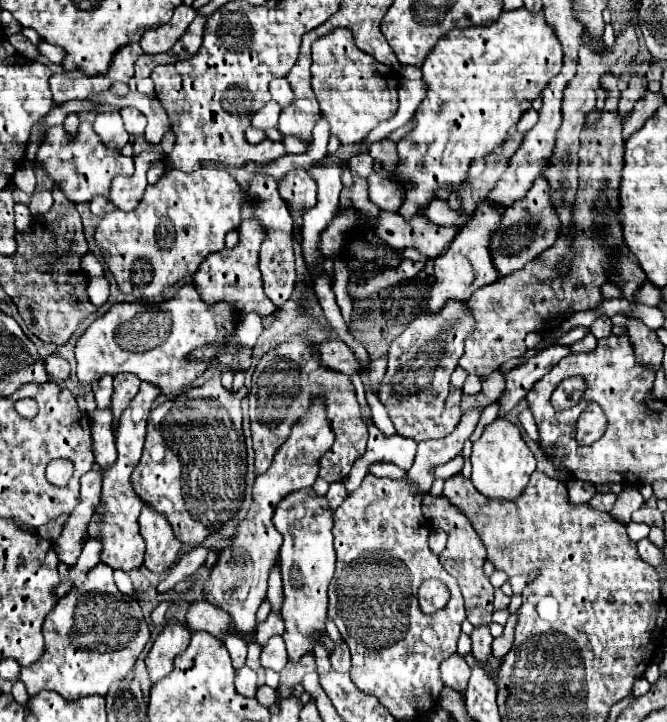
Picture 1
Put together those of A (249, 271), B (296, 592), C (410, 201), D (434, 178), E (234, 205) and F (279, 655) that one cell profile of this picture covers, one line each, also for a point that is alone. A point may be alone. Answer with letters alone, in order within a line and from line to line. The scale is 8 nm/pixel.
A
B
C D
E
F

